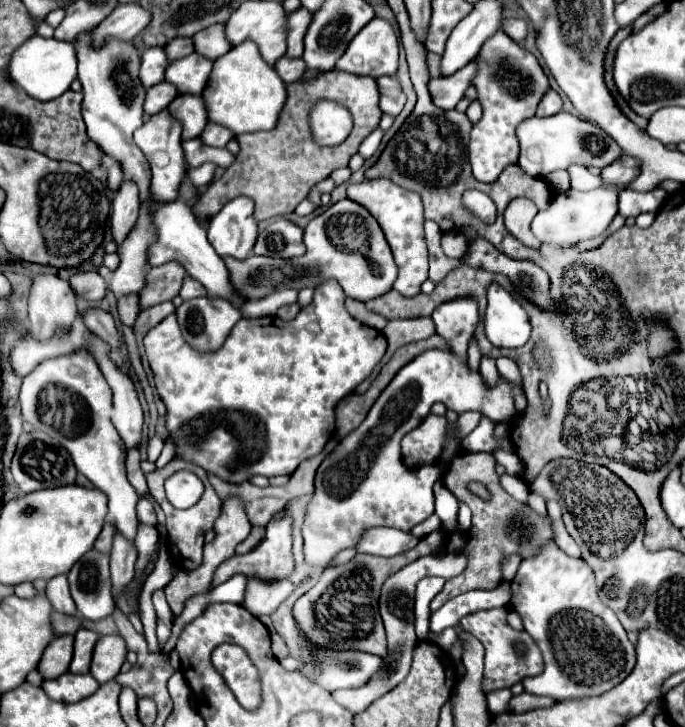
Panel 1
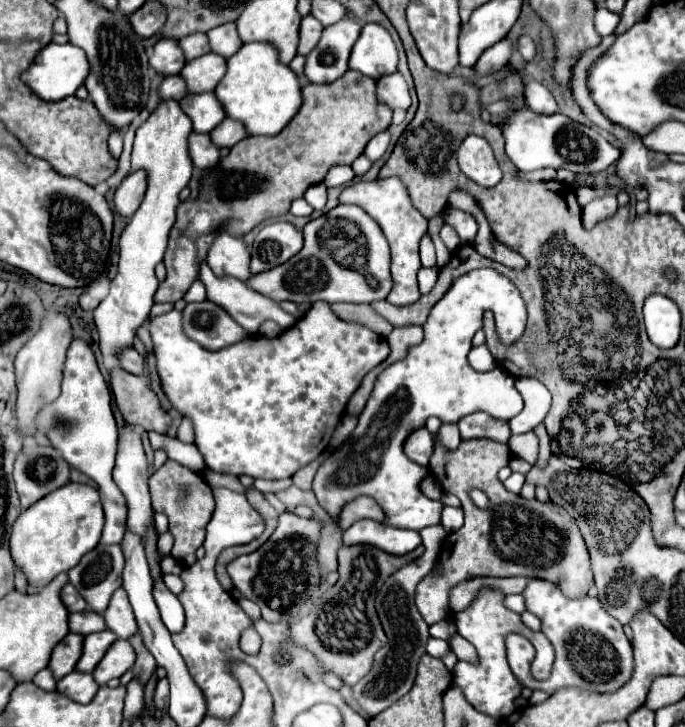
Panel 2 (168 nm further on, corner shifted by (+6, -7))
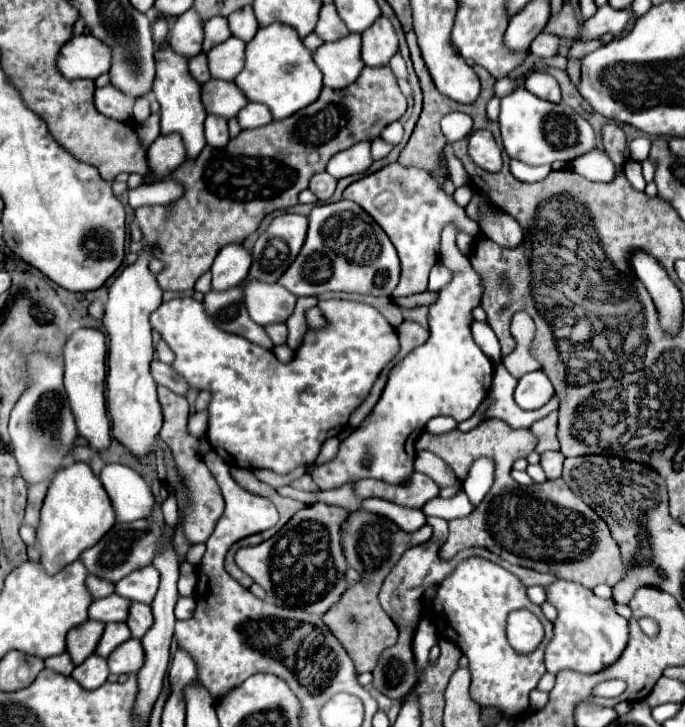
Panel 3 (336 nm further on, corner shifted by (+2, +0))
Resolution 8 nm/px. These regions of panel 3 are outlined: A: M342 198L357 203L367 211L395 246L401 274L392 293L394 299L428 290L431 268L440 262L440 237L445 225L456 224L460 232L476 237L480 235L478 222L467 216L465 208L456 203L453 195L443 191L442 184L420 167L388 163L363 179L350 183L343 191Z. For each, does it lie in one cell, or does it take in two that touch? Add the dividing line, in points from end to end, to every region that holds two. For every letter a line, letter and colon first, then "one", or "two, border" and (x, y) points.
A: one

